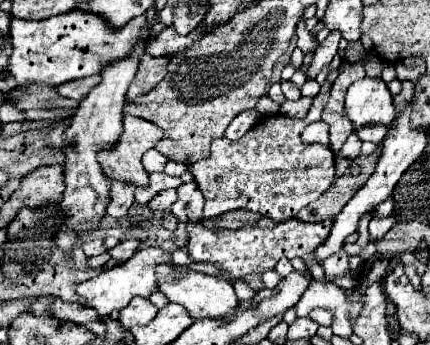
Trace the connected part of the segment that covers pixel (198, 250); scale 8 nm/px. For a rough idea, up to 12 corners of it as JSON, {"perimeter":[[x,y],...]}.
{"perimeter":[[289,219],[237,231],[189,225],[189,257],[243,279],[301,257],[325,281],[313,249],[333,219]]}

